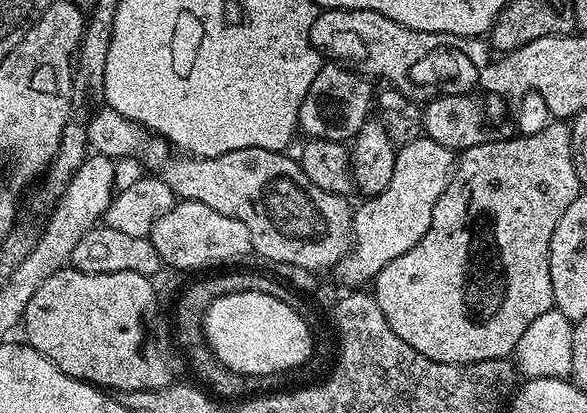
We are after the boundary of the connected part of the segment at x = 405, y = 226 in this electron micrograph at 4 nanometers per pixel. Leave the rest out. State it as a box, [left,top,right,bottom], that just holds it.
[335,135,454,287]

